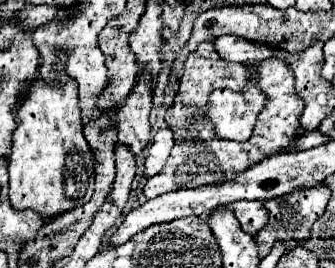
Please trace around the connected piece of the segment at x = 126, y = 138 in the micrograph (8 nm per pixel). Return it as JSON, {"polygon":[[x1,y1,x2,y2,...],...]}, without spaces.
{"polygon":[[151,74,139,76,127,102,119,108,119,142,129,146,133,156,139,156,149,142,149,112,151,112]]}

